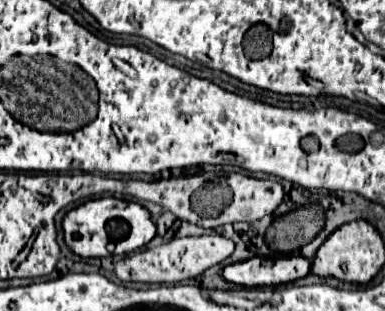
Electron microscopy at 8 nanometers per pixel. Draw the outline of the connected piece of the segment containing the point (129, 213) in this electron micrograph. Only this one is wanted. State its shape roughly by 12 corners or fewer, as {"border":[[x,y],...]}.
{"border":[[115,197],[63,217],[79,257],[125,255],[155,237],[149,211]]}

